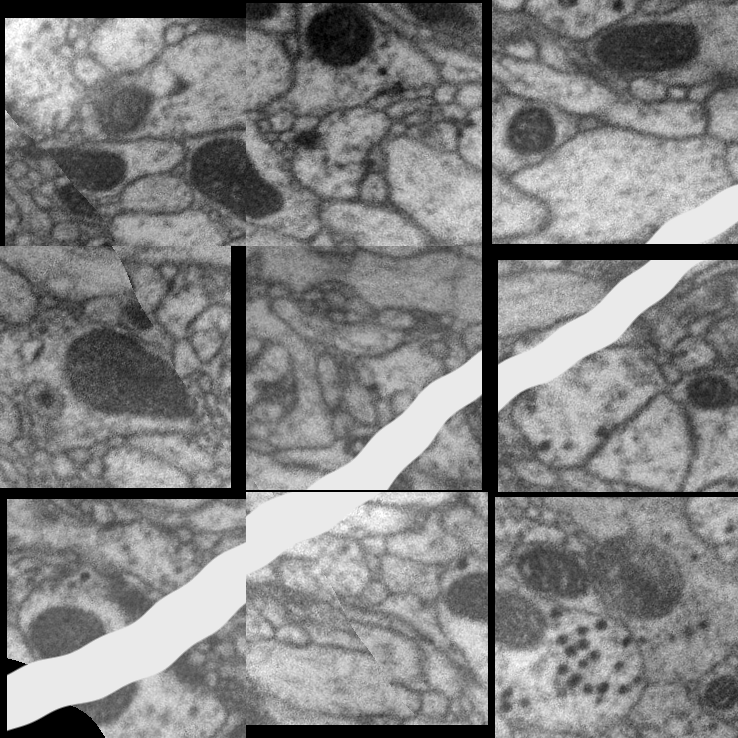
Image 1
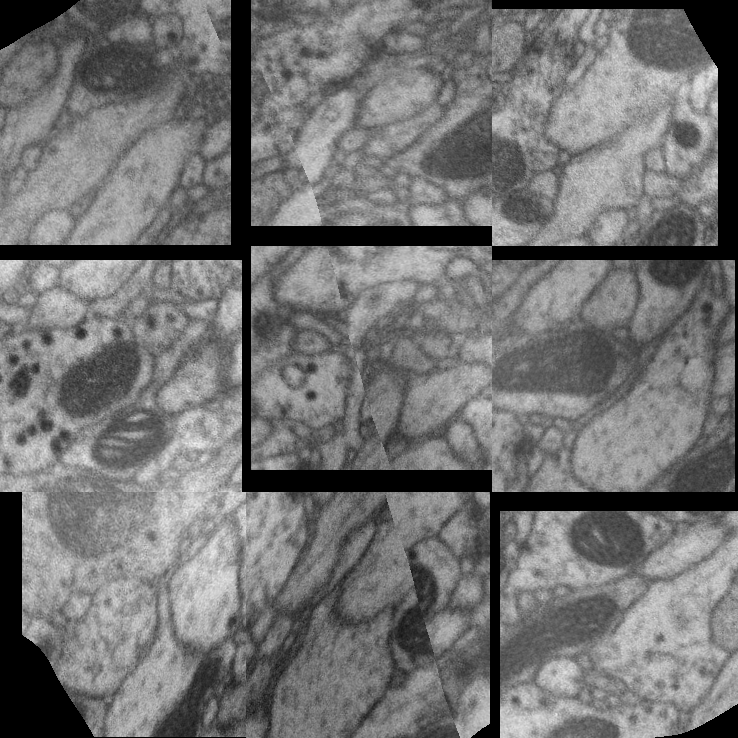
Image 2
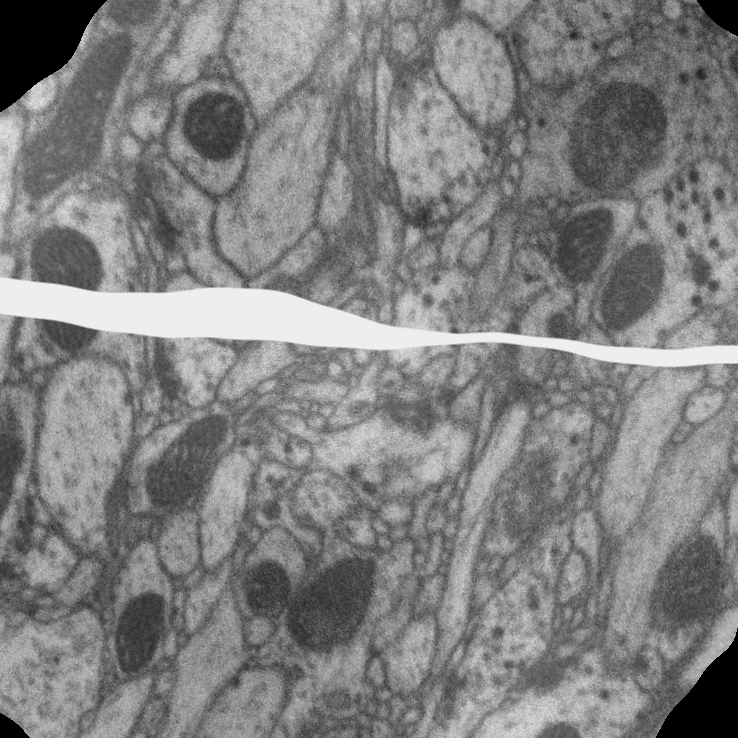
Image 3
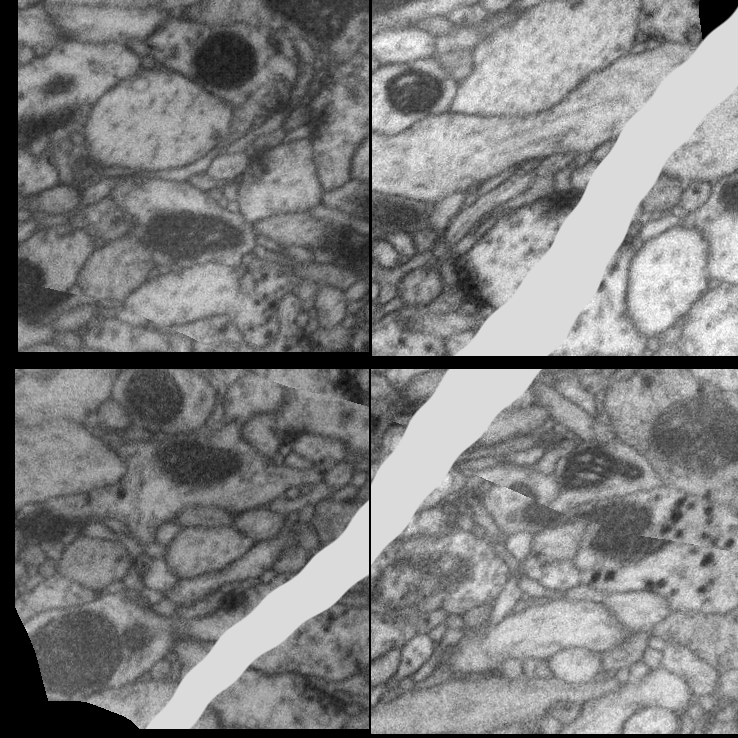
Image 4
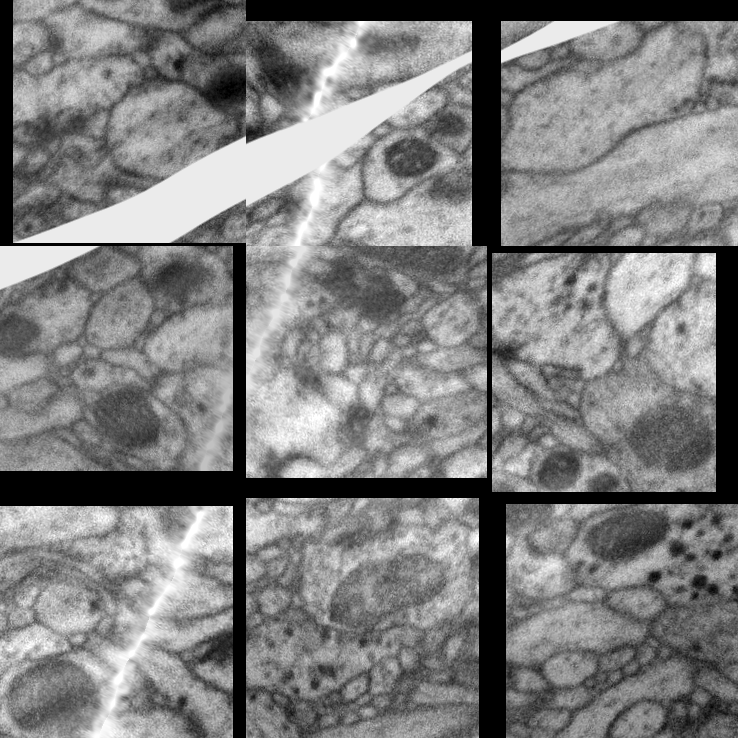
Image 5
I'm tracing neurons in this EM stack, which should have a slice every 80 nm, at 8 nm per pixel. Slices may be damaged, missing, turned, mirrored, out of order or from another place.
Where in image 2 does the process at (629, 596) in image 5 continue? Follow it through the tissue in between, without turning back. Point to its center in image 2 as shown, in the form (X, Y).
(60, 306)

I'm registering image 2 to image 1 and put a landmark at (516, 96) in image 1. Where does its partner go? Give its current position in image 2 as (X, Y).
(449, 605)

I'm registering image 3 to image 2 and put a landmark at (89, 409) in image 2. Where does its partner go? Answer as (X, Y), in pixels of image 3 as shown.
(630, 260)

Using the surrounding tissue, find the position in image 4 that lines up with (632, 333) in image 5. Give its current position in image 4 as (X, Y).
(657, 327)

